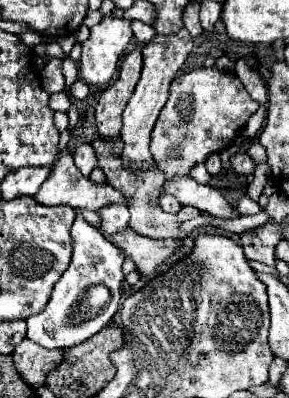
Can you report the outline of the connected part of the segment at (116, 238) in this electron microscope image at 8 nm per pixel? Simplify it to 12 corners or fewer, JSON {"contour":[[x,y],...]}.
{"contour":[[132,232],[106,236],[132,256],[142,276],[156,274],[180,246]]}

